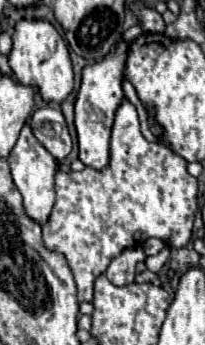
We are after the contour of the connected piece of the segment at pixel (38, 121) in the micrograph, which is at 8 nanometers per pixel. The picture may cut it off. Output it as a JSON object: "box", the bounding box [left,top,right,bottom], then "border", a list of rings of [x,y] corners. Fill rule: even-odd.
{"box":[30,105,72,159],"border":[[[44,105],[36,109],[30,117],[30,127],[34,137],[48,149],[54,159],[66,159],[72,151],[72,139],[64,121],[64,115],[54,105]]]}

